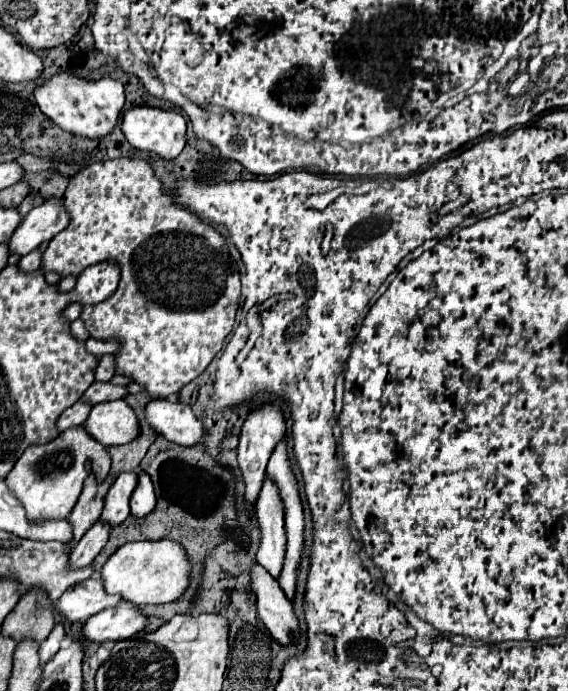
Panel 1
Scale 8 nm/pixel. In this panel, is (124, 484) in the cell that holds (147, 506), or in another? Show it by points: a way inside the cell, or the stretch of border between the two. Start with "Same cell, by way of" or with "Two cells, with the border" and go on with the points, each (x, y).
Two cells, with the border (131, 515), (129, 499), (132, 495), (132, 492), (134, 492), (136, 484), (138, 483), (137, 472)

